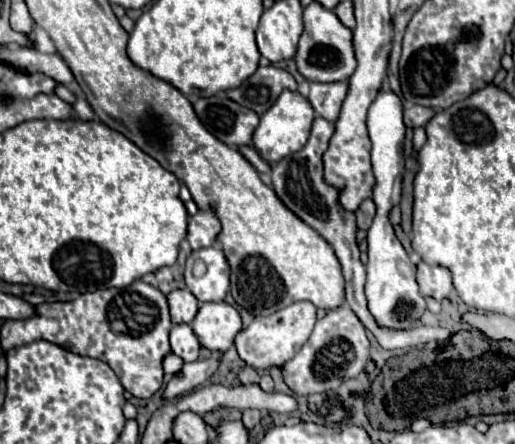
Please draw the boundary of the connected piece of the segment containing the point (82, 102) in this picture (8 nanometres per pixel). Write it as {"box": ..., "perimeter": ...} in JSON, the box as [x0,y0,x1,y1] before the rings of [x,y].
{"box":[71,95,93,121],"perimeter":[[[77,95],[75,103],[73,103],[71,107],[73,107],[73,115],[75,115],[75,117],[79,117],[79,119],[83,119],[83,121],[93,119],[93,109],[91,109],[91,105],[87,103],[87,99],[83,99],[81,95]]]}

